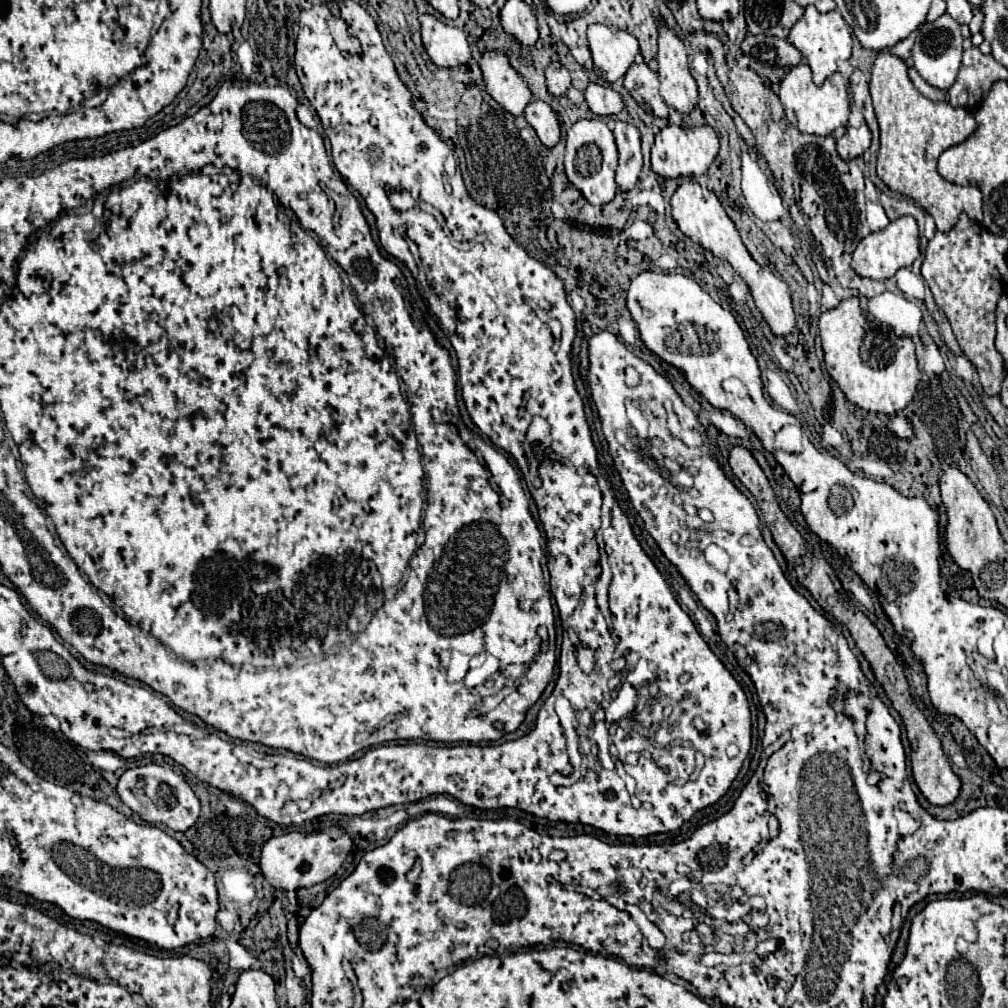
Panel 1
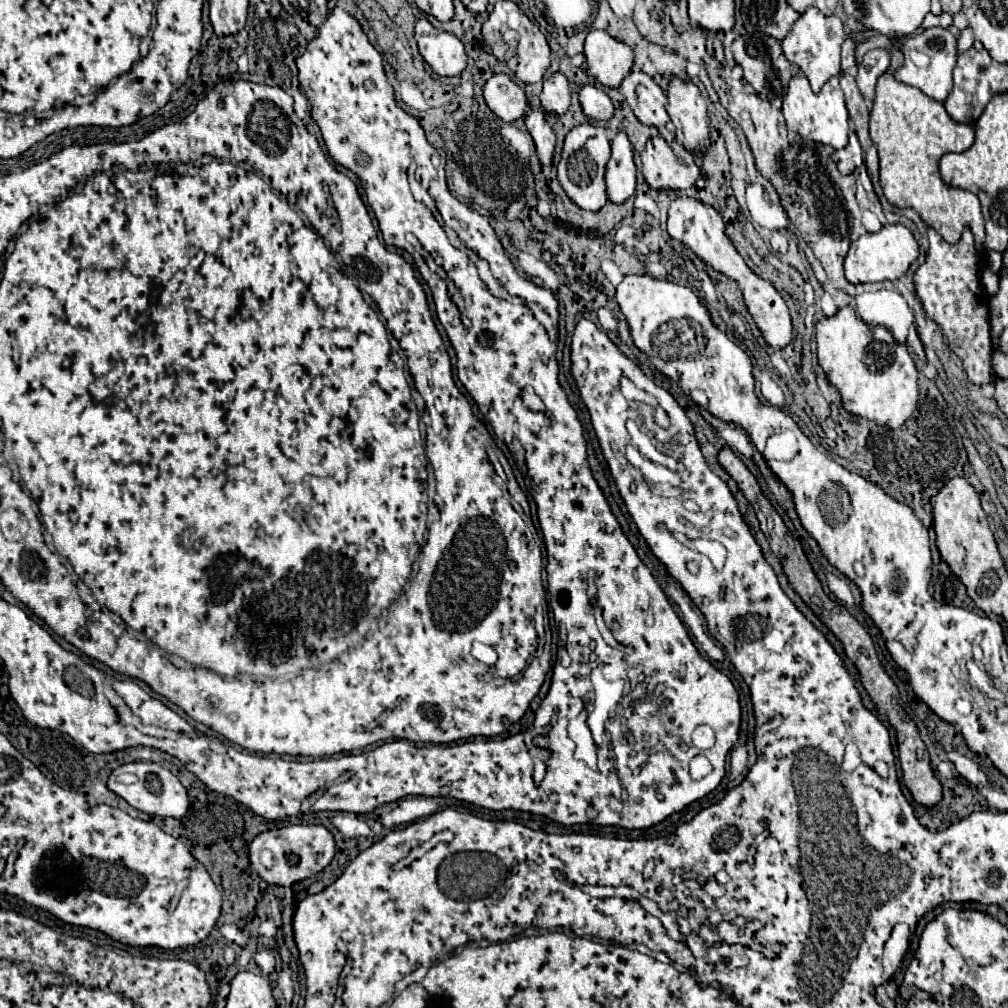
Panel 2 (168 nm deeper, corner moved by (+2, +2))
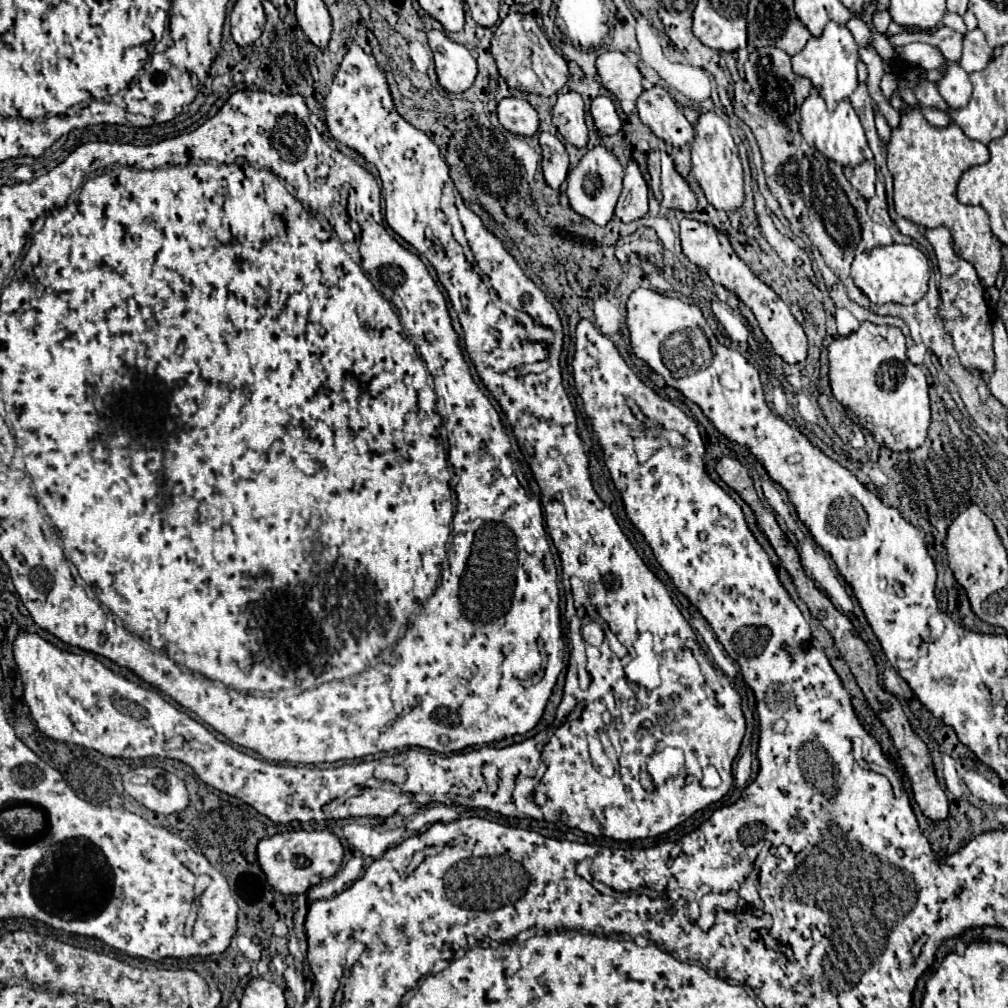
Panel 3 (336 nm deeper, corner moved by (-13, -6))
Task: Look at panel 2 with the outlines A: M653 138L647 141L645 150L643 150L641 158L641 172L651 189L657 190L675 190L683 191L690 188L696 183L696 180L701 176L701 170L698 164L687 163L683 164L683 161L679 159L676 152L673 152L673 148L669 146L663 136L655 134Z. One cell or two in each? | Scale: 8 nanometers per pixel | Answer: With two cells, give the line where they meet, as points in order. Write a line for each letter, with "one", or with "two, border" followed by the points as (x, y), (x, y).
A: one

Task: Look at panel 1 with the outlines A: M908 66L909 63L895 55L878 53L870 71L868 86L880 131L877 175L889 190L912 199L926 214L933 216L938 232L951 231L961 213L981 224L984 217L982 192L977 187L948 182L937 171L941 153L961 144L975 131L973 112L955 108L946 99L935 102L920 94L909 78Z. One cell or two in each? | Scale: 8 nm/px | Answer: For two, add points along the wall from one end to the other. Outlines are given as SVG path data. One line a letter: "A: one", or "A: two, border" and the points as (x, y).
A: one

